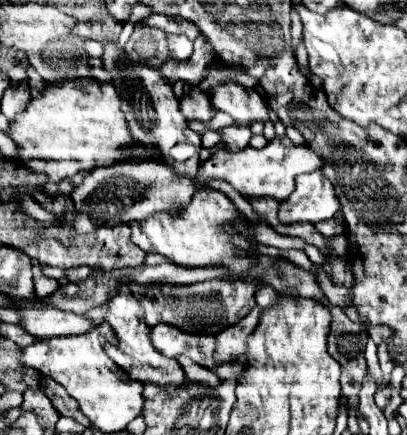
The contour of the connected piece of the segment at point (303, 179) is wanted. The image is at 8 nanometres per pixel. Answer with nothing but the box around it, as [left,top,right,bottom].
[278,170,340,224]

